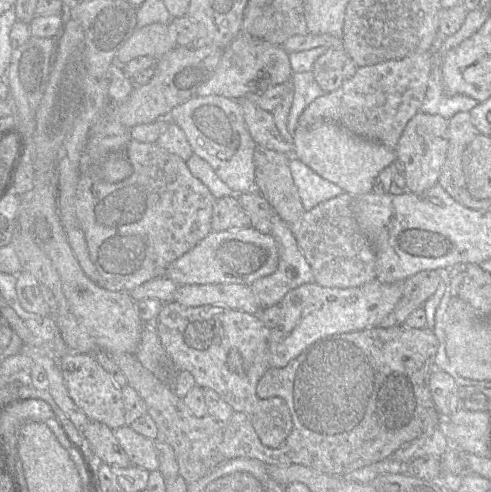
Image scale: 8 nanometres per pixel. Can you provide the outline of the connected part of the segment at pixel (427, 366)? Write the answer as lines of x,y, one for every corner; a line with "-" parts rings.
404,324
386,328
375,326
359,331
334,334
317,340
308,346
298,357
291,360
285,367
270,367
261,377
256,387
256,395
262,399
281,397
286,401
290,410
291,422
294,424
293,431
289,435
286,445
282,447
270,447
263,444
249,416
244,412
234,412
230,419
224,424
223,428
223,439
219,445
222,461
228,461
234,458
251,458
258,459
266,465
287,466
300,464
332,476
345,476
354,471
361,471
361,469
373,463
391,457
403,444
428,435
438,427
443,428
444,418
438,412
433,402
429,386
431,373
436,368
435,358
438,348
439,340
432,329
427,327
409,328

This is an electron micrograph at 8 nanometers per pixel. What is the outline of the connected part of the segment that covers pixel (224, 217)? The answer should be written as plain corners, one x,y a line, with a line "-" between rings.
238,196
216,199
211,218
213,231
242,229
250,226
250,217
242,208

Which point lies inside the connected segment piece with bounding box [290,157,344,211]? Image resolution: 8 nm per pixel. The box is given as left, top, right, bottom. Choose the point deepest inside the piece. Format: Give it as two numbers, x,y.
313,189

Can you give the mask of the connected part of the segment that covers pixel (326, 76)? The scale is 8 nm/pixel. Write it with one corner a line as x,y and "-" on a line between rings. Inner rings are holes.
328,48
315,61
313,75
325,93
338,89
357,71
357,64
343,48

